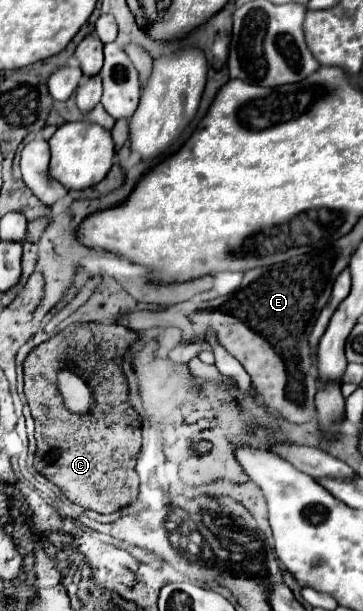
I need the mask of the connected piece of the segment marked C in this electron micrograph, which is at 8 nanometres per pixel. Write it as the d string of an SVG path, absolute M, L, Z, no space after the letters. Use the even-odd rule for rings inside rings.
M81 323L71 325L63 331L59 331L49 341L37 345L31 349L23 363L25 373L25 397L31 407L33 419L35 419L35 439L37 439L37 451L35 451L35 469L53 481L63 495L85 507L93 509L97 513L115 513L121 507L127 507L131 501L135 501L139 495L139 475L135 471L135 463L141 451L141 415L129 405L129 385L127 377L121 369L123 355L127 349L139 339L139 335L123 325L117 323ZM67 363L67 367L81 369L81 375L89 379L91 385L95 385L97 395L97 407L89 415L73 415L63 407L63 399L57 391L57 371Z

